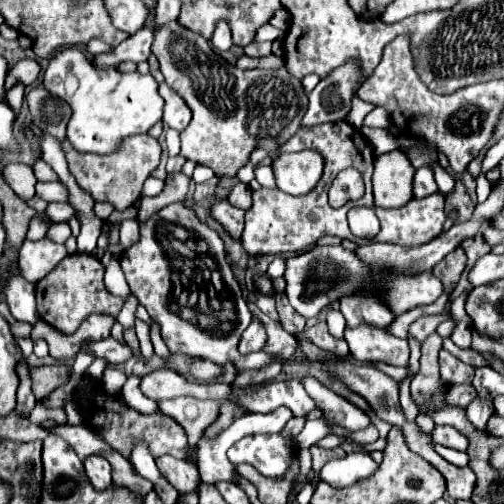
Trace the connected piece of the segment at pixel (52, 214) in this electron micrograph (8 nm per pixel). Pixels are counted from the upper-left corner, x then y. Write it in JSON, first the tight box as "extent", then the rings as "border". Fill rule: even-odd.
{"extent":[45,203,76,222],"border":[[[49,203],[45,214],[52,222],[66,222],[76,215],[76,211],[68,204],[65,203],[65,208],[62,205]]]}

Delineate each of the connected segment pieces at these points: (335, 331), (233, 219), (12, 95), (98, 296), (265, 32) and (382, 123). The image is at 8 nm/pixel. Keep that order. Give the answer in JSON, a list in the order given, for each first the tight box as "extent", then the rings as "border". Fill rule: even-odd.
[{"extent":[325,309,345,339],"border":[[[329,309],[329,311],[327,311],[327,315],[325,315],[325,321],[327,321],[329,333],[331,333],[335,339],[343,339],[345,319],[343,319],[341,311],[337,311],[337,309]]]},{"extent":[211,199,245,239],"border":[[[217,199],[211,205],[211,217],[215,221],[219,221],[225,227],[225,231],[229,233],[229,237],[233,237],[233,239],[239,239],[241,237],[243,215],[245,215],[245,211],[233,207],[227,199]]]},{"extent":[6,85,24,121],"border":[[[20,85],[14,91],[6,91],[6,98],[8,100],[8,104],[10,105],[11,109],[15,113],[15,121],[20,113],[22,102],[24,99],[24,86]]]},{"extent":[37,253,123,335],"border":[[[73,253],[65,257],[49,275],[37,283],[37,309],[43,321],[65,335],[73,335],[83,319],[87,319],[91,313],[117,315],[123,307],[123,301],[105,289],[103,275],[105,265],[91,253]]]},{"extent":[255,25,283,41],"border":[[[263,25],[255,33],[255,41],[275,41],[279,37],[283,37],[283,31],[279,31],[279,29],[271,27],[271,25]]]},{"extent":[363,107,391,129],"border":[[[381,107],[373,109],[373,111],[365,117],[365,121],[363,121],[363,123],[365,123],[367,127],[383,127],[383,129],[387,129],[387,125],[391,125],[387,111],[383,111]]]}]

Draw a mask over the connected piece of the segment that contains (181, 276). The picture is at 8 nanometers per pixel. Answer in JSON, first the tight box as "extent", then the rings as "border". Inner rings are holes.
{"extent":[119,203,273,371],"border":[[[171,203],[161,211],[157,211],[155,215],[151,215],[151,219],[141,225],[141,241],[129,247],[127,251],[123,251],[119,263],[131,287],[131,293],[139,299],[139,303],[147,307],[151,319],[159,325],[161,337],[165,345],[171,349],[171,353],[179,353],[185,357],[201,357],[219,365],[229,361],[239,371],[263,369],[273,359],[263,351],[257,351],[251,355],[239,355],[237,343],[241,339],[241,333],[251,323],[251,311],[243,299],[243,293],[235,279],[233,269],[225,261],[223,241],[217,237],[213,229],[203,225],[193,215],[193,211],[187,209],[183,203]]]}

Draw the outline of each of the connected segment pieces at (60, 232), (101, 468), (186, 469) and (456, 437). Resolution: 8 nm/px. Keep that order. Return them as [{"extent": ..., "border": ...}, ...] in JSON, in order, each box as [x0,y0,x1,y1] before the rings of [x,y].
[{"extent":[45,223,71,243],"border":[[[53,223],[45,237],[53,243],[65,243],[69,235],[71,235],[71,227],[67,223]]]},{"extent":[83,455,111,489],"border":[[[89,455],[83,463],[85,463],[85,473],[87,473],[89,481],[93,483],[93,487],[103,489],[111,483],[111,465],[105,457]]]},{"extent":[155,455,199,493],"border":[[[163,455],[159,459],[155,459],[161,475],[173,485],[177,487],[179,493],[191,493],[197,489],[199,485],[199,471],[195,465],[189,465],[181,459]]]},{"extent":[431,425,467,451],"border":[[[435,425],[435,429],[431,431],[431,439],[439,445],[445,445],[445,447],[451,447],[451,449],[457,449],[457,451],[467,449],[467,437],[461,435],[451,425]]]}]

